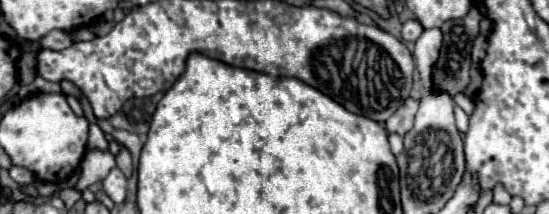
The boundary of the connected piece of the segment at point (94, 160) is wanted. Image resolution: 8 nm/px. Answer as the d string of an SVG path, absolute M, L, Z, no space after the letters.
M87 149L85 157L80 163L80 177L77 189L87 189L89 185L103 181L107 173L115 167L115 155L111 151L99 151L99 149Z

